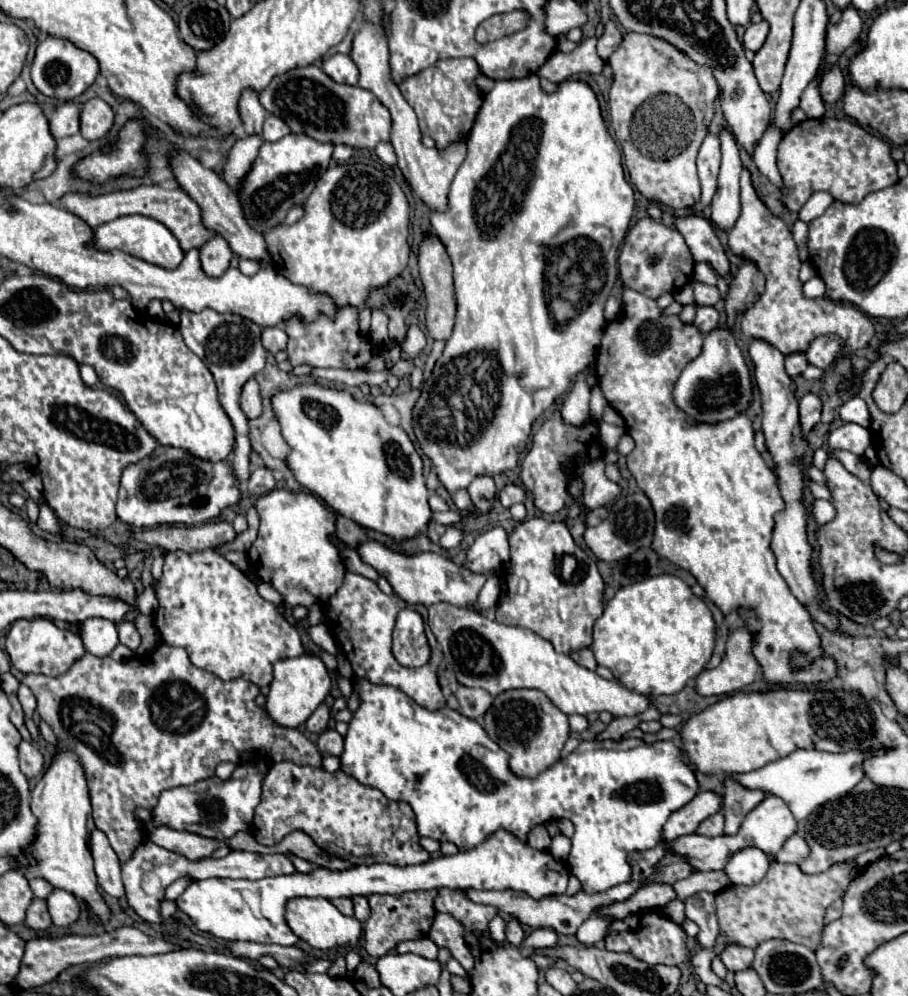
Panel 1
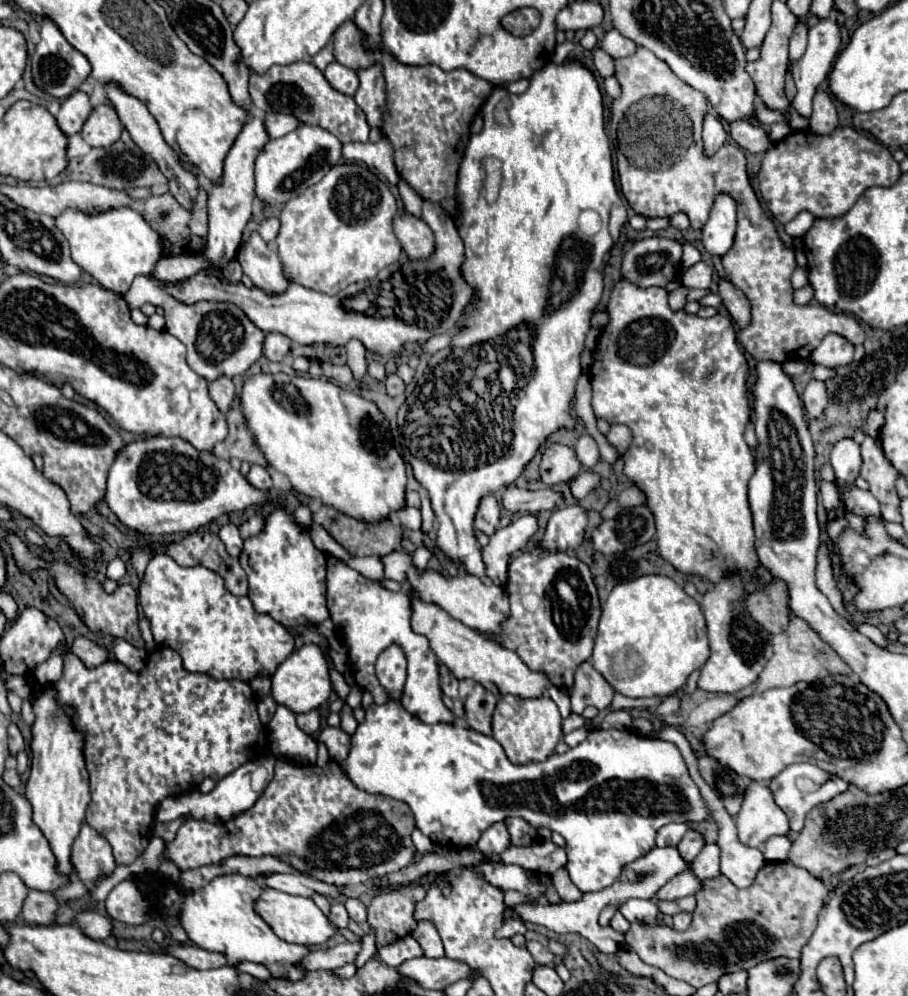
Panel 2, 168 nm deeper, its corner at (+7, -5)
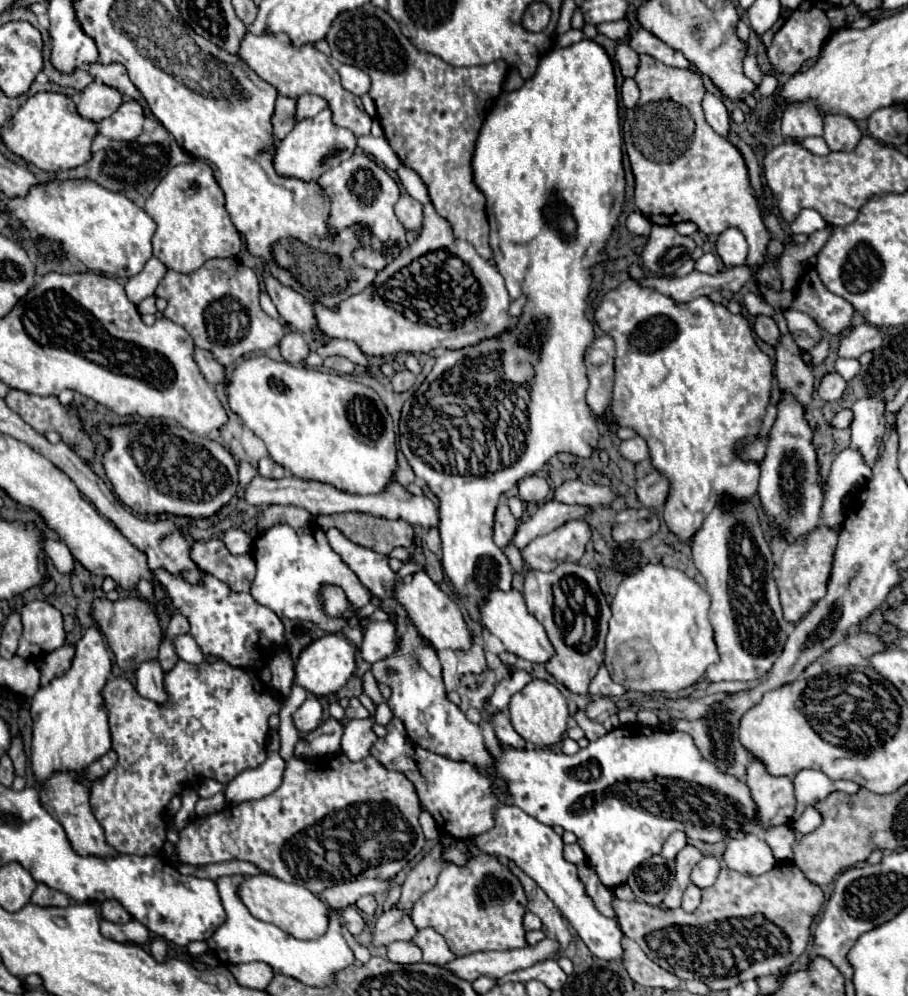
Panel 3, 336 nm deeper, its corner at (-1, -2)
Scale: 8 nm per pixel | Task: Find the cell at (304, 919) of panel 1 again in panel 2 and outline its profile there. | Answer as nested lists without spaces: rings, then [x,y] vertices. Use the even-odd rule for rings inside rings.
[[[263,887],[261,897],[255,901],[255,913],[273,929],[277,937],[281,937],[287,943],[299,943],[299,945],[313,947],[313,945],[325,943],[335,933],[335,927],[331,925],[331,921],[321,913],[321,909],[311,899],[289,895],[289,893],[271,889],[271,887]]]

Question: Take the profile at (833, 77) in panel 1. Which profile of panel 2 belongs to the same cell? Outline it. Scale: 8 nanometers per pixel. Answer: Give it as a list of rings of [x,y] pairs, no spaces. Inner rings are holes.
[[[815,93],[813,113],[811,113],[811,131],[815,135],[831,135],[837,125],[839,125],[837,111],[835,111],[835,105],[829,99],[829,95],[827,93]]]

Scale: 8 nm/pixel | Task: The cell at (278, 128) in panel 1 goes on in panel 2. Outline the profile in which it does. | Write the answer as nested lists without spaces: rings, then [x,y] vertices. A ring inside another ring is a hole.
[[[269,113],[269,115],[265,115],[265,125],[269,127],[269,137],[277,139],[277,137],[283,137],[283,135],[291,133],[299,125],[299,121],[297,121],[295,115]]]

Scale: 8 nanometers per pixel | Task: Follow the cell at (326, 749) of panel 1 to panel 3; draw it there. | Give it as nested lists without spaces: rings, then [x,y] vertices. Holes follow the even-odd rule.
[[[373,718],[349,720],[345,724],[343,738],[341,738],[341,748],[343,748],[343,754],[351,762],[357,762],[357,760],[361,760],[369,754],[369,748],[373,746],[373,742],[377,738],[371,730],[371,724],[373,724]]]

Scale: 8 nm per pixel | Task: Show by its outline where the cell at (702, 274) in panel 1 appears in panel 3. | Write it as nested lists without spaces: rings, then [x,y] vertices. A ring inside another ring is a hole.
[[[703,254],[697,262],[695,262],[695,270],[705,272],[705,274],[717,274],[719,272],[719,264],[715,254]]]

